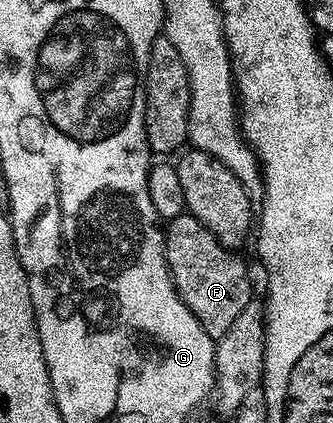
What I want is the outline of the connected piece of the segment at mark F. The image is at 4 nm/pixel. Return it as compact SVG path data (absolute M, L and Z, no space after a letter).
M186 212L170 219L163 230L163 251L173 284L181 300L197 316L201 328L210 338L218 340L229 332L233 320L253 301L251 274L240 255L226 250L200 222Z

